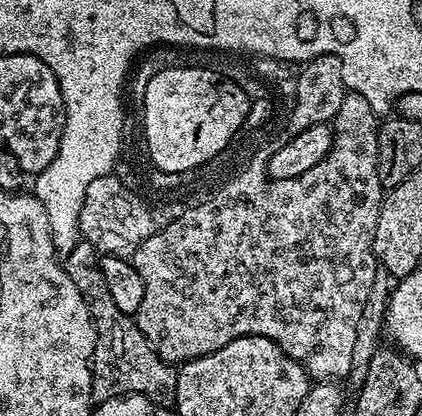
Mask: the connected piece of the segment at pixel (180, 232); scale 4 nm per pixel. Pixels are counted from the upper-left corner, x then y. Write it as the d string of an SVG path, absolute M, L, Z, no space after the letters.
M323 53L320 57L313 57L311 61L303 62L301 69L304 70L301 73L297 72L294 77L296 102L291 113L286 117L286 121L288 121L286 133L288 137L293 137L306 131L306 127L330 122L332 146L326 159L322 159L322 163L318 163L318 167L310 167L310 171L305 171L304 174L298 175L294 179L273 181L268 176L268 153L264 151L256 153L252 157L252 162L245 167L244 173L238 174L236 181L230 182L228 186L225 184L219 190L221 193L215 194L211 198L212 209L208 209L208 233L204 233L204 209L199 203L196 203L181 217L174 218L165 229L163 226L157 233L150 235L150 239L143 241L131 255L131 263L138 271L144 288L142 307L138 307L138 311L134 314L134 320L138 331L142 331L146 343L150 343L152 350L164 361L169 363L193 361L202 355L210 355L214 351L226 347L226 343L239 337L265 337L278 343L278 347L282 347L282 351L286 351L286 355L290 355L290 359L294 359L308 372L309 378L313 382L340 383L343 382L343 377L348 377L352 373L352 360L356 357L356 340L360 337L360 320L364 317L364 308L368 305L368 296L372 293L372 284L376 281L376 273L378 274L378 262L375 255L372 254L372 240L374 239L374 227L378 223L378 215L380 214L380 203L386 193L386 190L380 186L378 179L378 131L380 126L378 115L370 107L370 103L366 103L366 99L362 99L362 95L351 91L346 92L342 63L333 53Z

